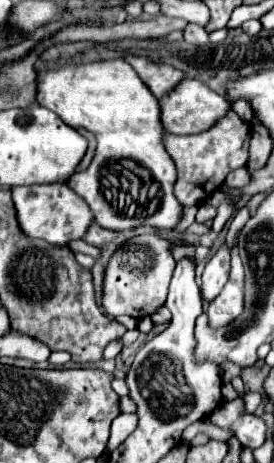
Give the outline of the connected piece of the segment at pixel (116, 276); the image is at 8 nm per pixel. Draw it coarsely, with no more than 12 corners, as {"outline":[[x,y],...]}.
{"outline":[[132,237],[106,267],[110,317],[152,315],[174,273],[170,241]]}

